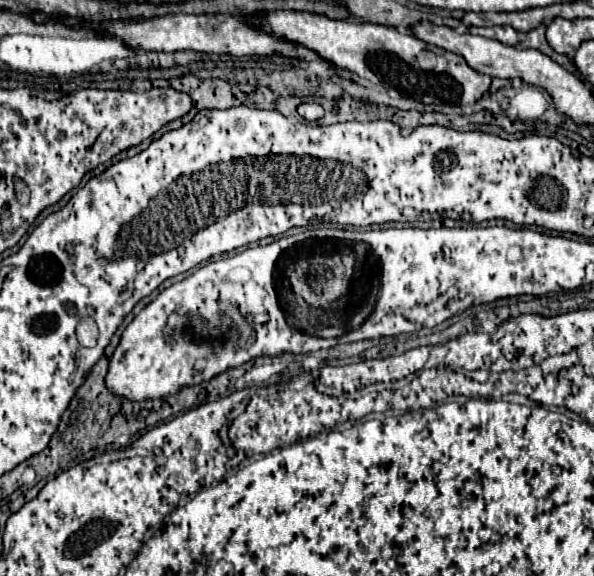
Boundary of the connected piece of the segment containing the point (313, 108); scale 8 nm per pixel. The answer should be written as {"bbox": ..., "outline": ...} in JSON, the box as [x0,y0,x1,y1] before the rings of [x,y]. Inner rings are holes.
{"bbox":[298,103,324,121],"outline":[[[300,103],[298,105],[298,113],[306,119],[306,121],[318,121],[324,117],[324,109],[320,103]]]}

